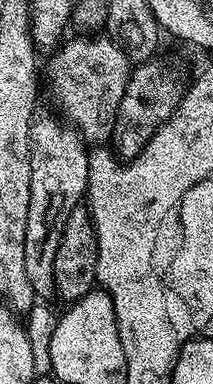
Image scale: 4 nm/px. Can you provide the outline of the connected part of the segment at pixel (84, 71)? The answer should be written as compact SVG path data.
M80 34L72 39L76 40L65 39L54 52L52 92L60 96L59 111L67 123L78 129L85 141L111 141L115 115L129 79L128 55L115 40L104 34Z

